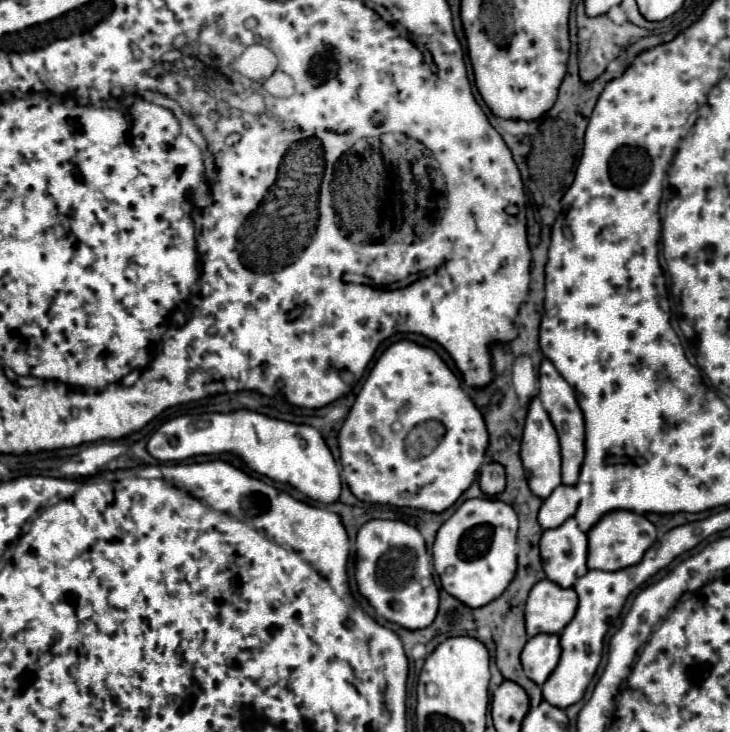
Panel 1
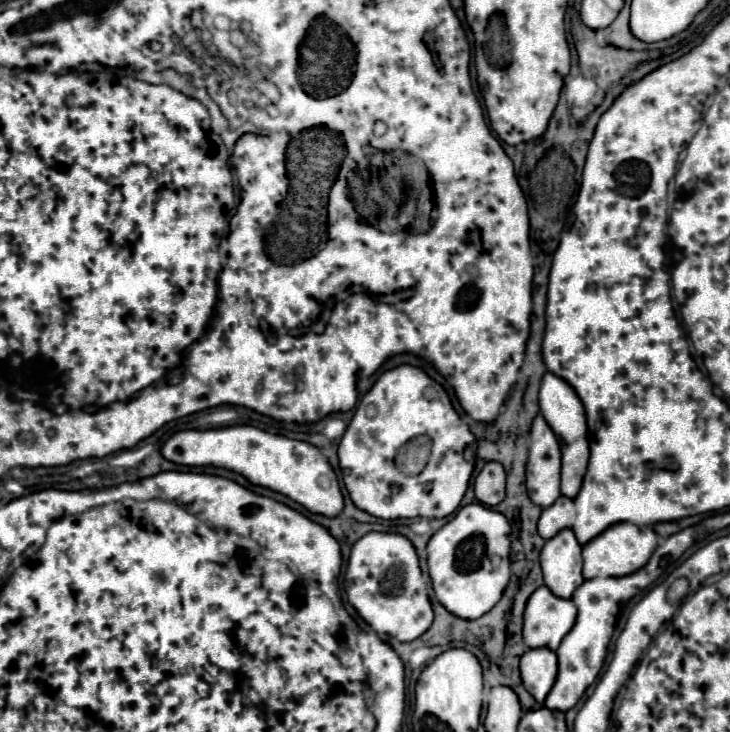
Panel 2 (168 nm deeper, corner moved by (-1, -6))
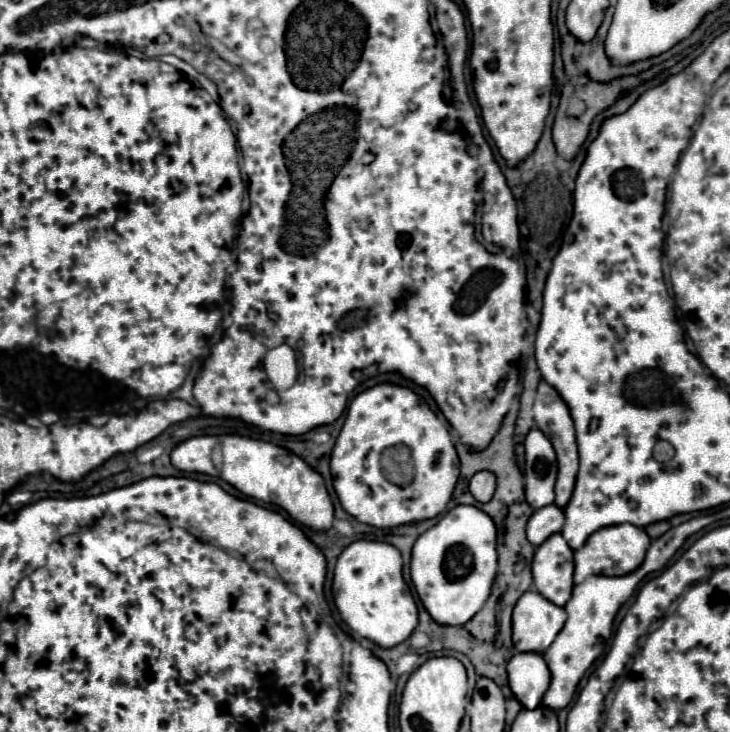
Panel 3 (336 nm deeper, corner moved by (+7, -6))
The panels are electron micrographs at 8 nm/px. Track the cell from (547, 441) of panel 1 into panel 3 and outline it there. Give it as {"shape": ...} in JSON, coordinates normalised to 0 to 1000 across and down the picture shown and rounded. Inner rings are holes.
{"shape":[[[729,583],[718,602],[721,613],[721,684],[729,695],[740,695],[745,690],[759,687],[759,657],[762,657],[762,619],[751,597]]]}

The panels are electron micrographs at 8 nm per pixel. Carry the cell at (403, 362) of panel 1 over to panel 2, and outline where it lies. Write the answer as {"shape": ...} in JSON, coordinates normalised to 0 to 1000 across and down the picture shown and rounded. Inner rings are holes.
{"shape":[[[548,499],[523,510],[496,542],[463,608],[463,627],[477,676],[490,695],[518,709],[597,709],[627,695],[649,643],[652,605],[641,581],[619,559],[611,534],[573,501]],[[570,592],[592,597],[592,646],[553,652],[540,638],[542,611],[570,600]]]}

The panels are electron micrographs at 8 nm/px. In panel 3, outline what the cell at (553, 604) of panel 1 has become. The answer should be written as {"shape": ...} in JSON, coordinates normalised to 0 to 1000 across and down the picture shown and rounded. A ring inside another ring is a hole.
{"shape":[[[721,807],[704,829],[701,857],[704,857],[704,884],[710,889],[745,892],[759,870],[775,851],[775,835],[751,818],[745,818],[737,807]]]}

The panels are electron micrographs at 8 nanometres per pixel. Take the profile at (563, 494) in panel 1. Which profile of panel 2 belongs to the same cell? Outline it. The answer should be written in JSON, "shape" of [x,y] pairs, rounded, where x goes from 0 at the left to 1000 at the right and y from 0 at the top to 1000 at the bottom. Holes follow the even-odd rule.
{"shape":[[[767,679],[759,690],[742,698],[737,712],[737,728],[745,736],[756,736],[767,723],[781,723],[789,709],[789,690],[778,679]]]}

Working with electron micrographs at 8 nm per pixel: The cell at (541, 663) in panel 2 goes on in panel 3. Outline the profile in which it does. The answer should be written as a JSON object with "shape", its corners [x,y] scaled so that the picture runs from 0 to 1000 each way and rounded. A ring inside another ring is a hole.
{"shape":[[[707,892],[696,903],[696,930],[721,969],[734,969],[753,936],[753,914],[740,892]]]}

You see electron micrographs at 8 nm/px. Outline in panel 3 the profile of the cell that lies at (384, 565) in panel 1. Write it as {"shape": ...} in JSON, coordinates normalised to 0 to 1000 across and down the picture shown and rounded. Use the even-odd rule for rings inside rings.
{"shape":[[[501,736],[479,742],[463,761],[455,807],[474,854],[521,884],[540,884],[556,876],[573,854],[573,829],[551,788],[551,758],[534,742]]]}

